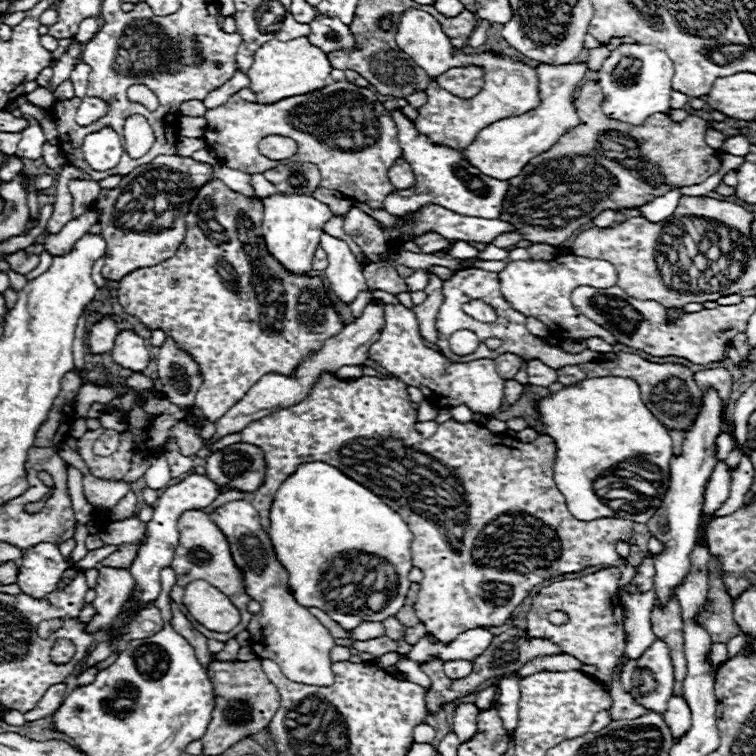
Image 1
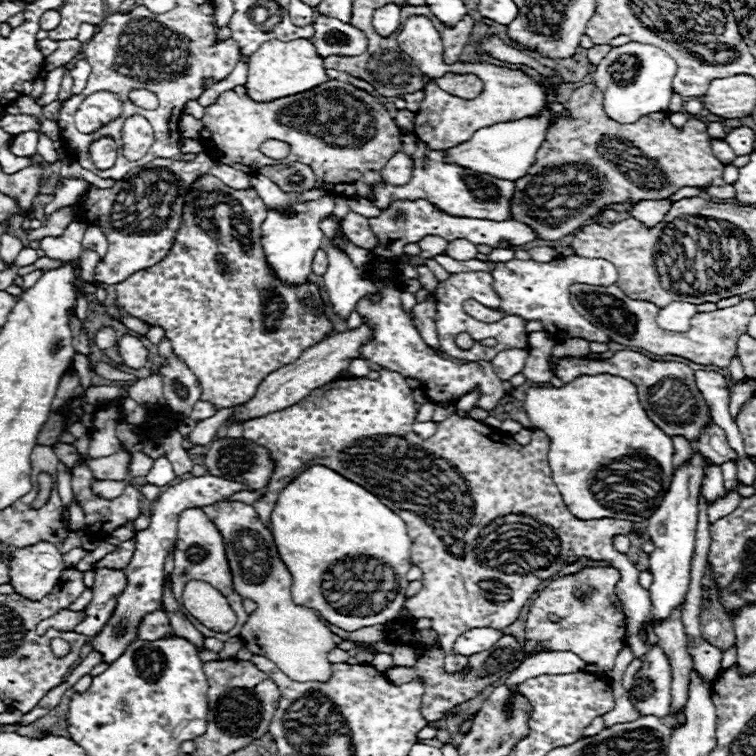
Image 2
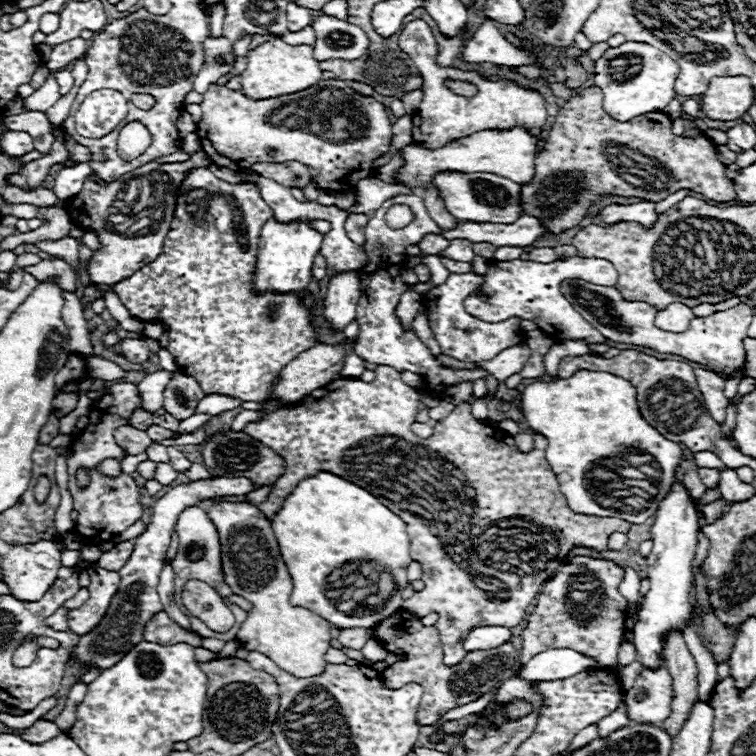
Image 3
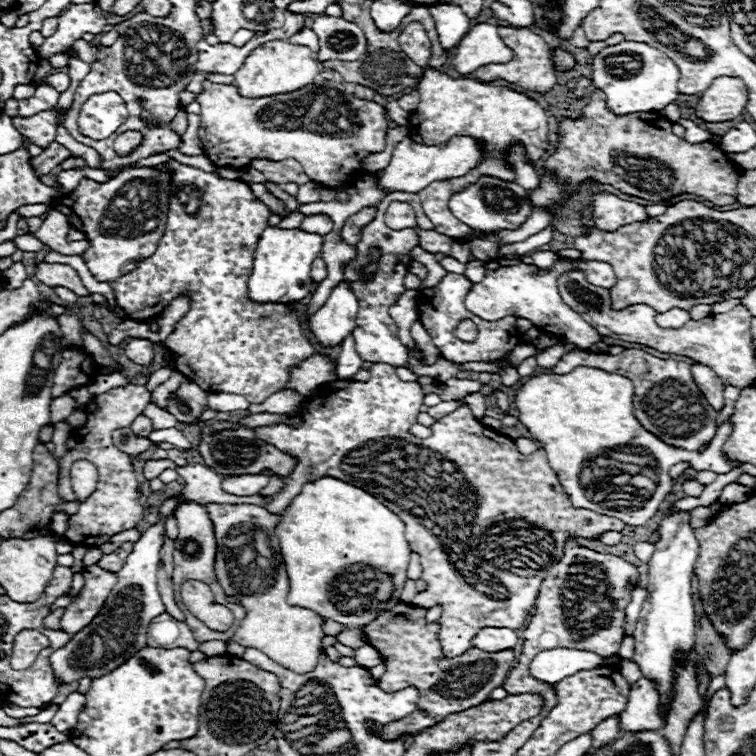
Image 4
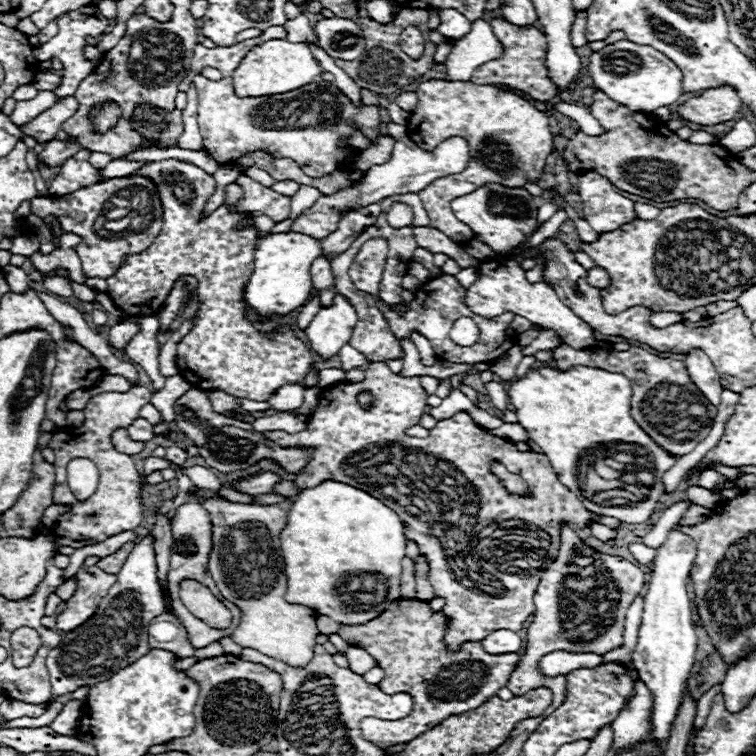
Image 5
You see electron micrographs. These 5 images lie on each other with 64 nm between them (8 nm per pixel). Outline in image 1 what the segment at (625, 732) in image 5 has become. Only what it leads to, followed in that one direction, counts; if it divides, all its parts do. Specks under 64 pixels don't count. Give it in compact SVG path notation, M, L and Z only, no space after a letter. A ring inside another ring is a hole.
M656 640L644 656L638 658L638 668L632 678L632 698L650 712L664 714L672 696L674 668L668 654L668 646Z

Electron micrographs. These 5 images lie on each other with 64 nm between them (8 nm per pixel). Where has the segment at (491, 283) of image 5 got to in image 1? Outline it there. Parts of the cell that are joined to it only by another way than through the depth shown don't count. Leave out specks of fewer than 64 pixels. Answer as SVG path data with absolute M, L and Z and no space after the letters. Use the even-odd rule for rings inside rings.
M568 254L568 256L558 256L550 262L540 262L540 260L508 262L506 268L498 274L500 274L500 290L506 302L520 314L532 316L544 322L548 330L558 337L586 340L586 338L598 336L608 344L616 344L616 338L612 338L608 330L604 330L602 326L596 326L596 322L584 318L578 310L572 310L572 302L570 302L570 292L580 284L594 286L594 288L614 286L618 280L618 272L610 262Z

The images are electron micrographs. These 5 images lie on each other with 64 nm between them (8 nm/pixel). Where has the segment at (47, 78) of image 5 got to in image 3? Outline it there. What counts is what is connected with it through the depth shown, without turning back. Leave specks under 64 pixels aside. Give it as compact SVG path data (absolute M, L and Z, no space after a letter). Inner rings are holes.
M58 70L54 76L56 76L56 82L58 82L58 86L60 86L60 94L64 96L64 94L72 88L74 78L72 78L72 74L70 74L68 70Z

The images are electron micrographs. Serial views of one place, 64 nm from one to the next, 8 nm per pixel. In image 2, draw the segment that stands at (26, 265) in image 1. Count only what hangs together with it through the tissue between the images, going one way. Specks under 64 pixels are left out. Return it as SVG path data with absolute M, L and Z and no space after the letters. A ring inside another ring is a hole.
M38 258L34 264L30 264L30 266L24 266L24 268L20 268L18 270L18 274L20 276L24 276L24 274L28 274L28 272L34 272L34 270L44 270L44 272L48 272L48 270L52 270L52 268L58 268L62 262L58 262L58 260L50 260L50 258Z

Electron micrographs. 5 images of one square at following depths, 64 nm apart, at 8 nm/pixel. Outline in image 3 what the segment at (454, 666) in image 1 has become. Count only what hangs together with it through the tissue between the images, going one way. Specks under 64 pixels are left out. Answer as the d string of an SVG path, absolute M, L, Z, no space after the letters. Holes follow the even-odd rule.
M376 366L376 378L372 382L362 382L362 380L330 382L328 386L314 390L296 406L288 410L272 412L264 420L256 424L248 424L244 432L272 446L280 456L286 458L284 476L274 482L268 500L260 504L260 510L264 510L264 514L268 514L270 518L282 508L286 496L298 486L300 480L324 470L368 490L370 494L376 494L376 498L384 502L384 506L388 506L394 514L398 514L406 522L408 538L410 544L414 546L410 550L412 558L422 564L424 590L408 598L404 606L414 614L420 614L420 618L430 612L438 612L440 618L436 622L436 628L444 648L444 662L450 666L450 664L458 664L464 658L466 650L462 642L468 638L468 632L472 632L474 628L518 626L526 616L526 608L536 598L540 584L552 574L552 570L556 570L566 560L572 548L588 546L596 550L608 550L606 546L608 536L612 532L628 532L630 524L620 518L576 514L574 510L570 510L564 494L560 492L556 474L550 470L546 462L546 444L548 444L546 438L534 434L536 448L528 454L522 454L516 448L512 436L508 434L504 436L502 430L490 428L480 420L476 420L470 412L470 404L466 402L458 404L452 414L436 422L433 427L434 433L430 438L426 440L418 438L410 430L410 424L416 422L416 412L408 410L408 394L418 394L418 388L404 384L400 380L398 370L392 370L388 366ZM514 516L522 516L526 518L526 522L498 522ZM490 554L494 554L494 558L504 558L504 562L508 562L510 558L512 564L536 562L532 566L534 572L518 576L514 572L492 568L488 566L488 562L494 562ZM624 568L626 574L624 574L624 580L619 586L620 592L628 598L630 604L634 604L638 600L638 588L640 588L640 578L638 574L632 570L632 568Z

